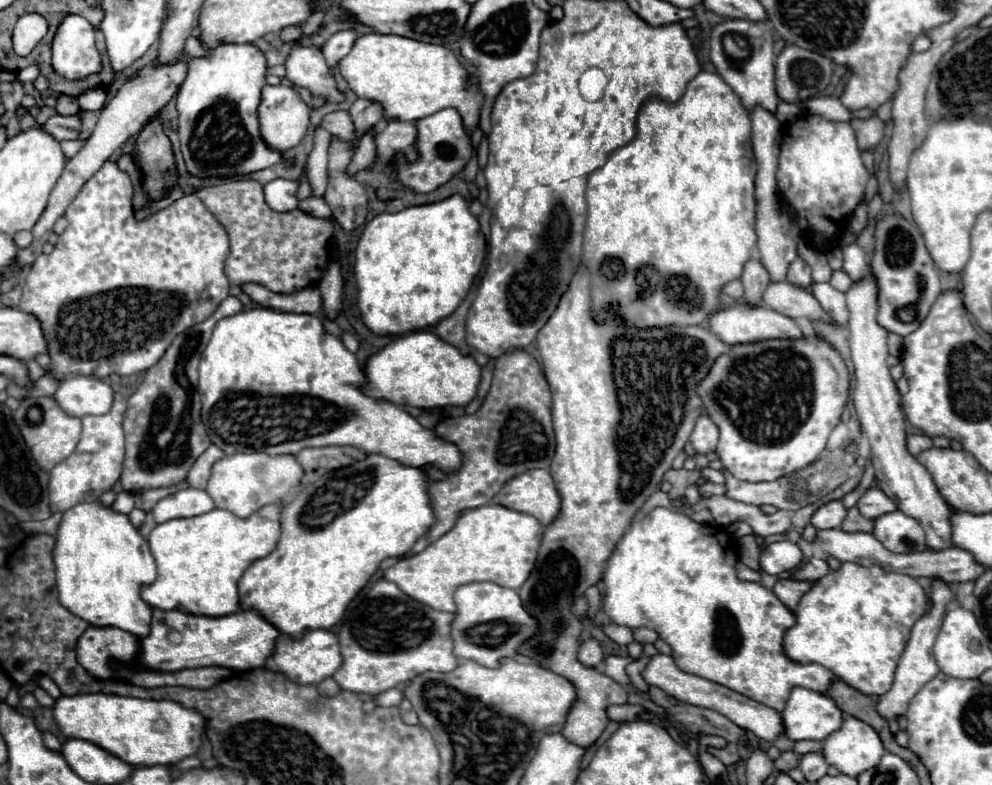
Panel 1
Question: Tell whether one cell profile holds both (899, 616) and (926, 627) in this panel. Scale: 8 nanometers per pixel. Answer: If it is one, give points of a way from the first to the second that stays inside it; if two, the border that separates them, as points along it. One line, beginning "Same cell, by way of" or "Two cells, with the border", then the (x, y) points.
Two cells, with the border (881, 695), (892, 688), (899, 658), (905, 651), (913, 626), (917, 623), (917, 620), (920, 620), (929, 611), (929, 606), (931, 606), (929, 592)

